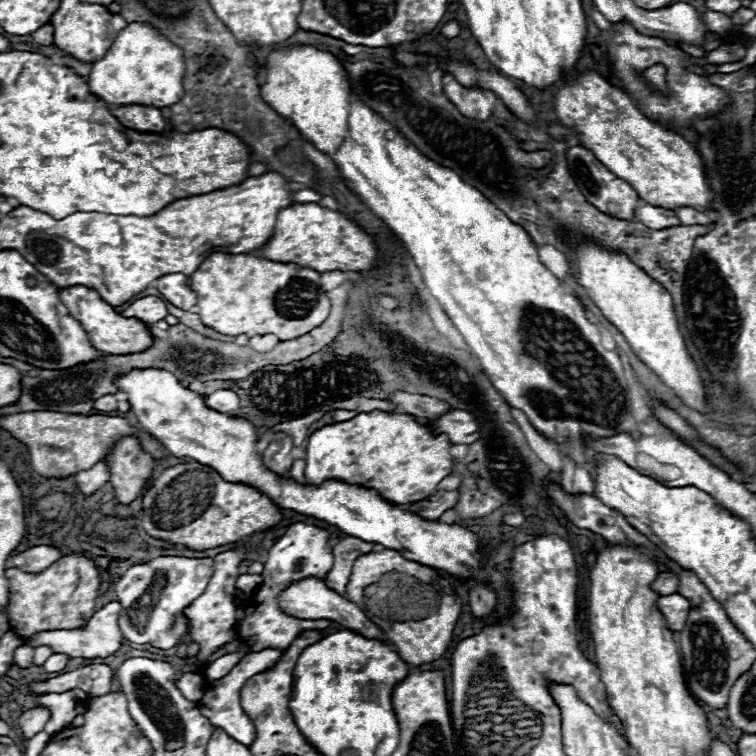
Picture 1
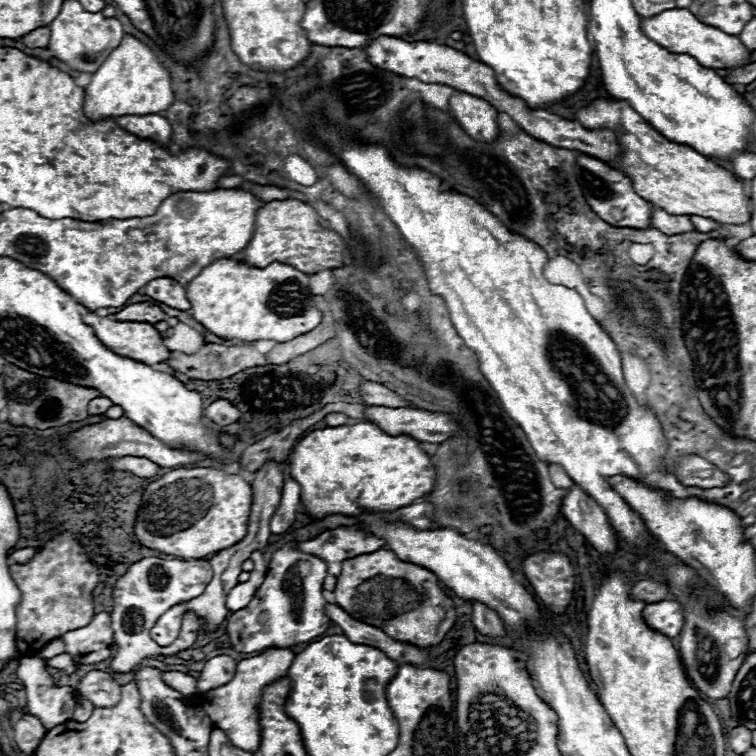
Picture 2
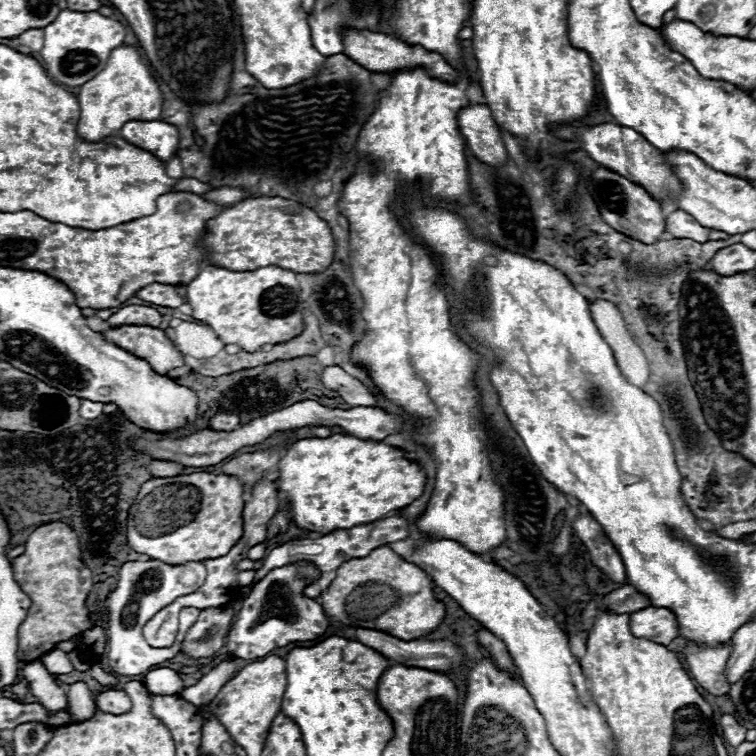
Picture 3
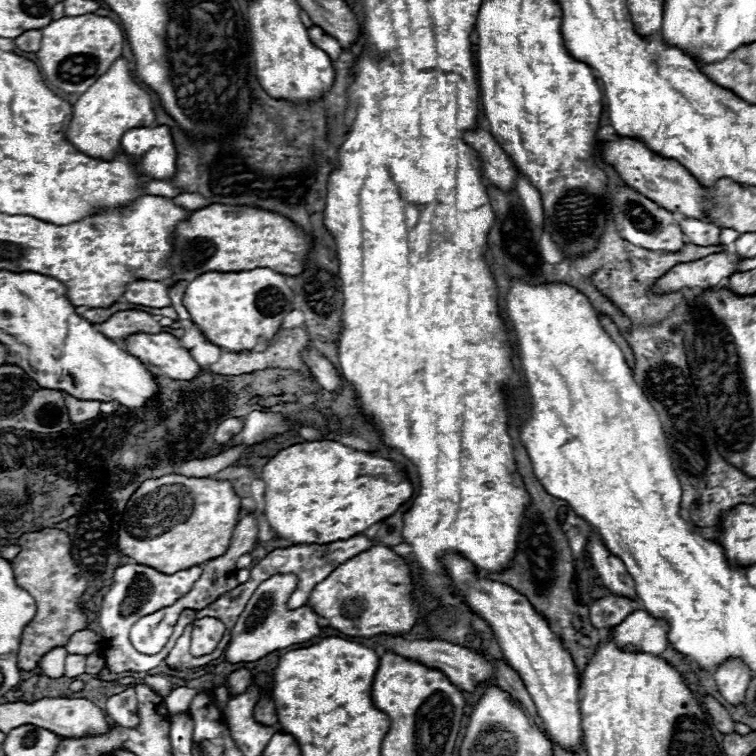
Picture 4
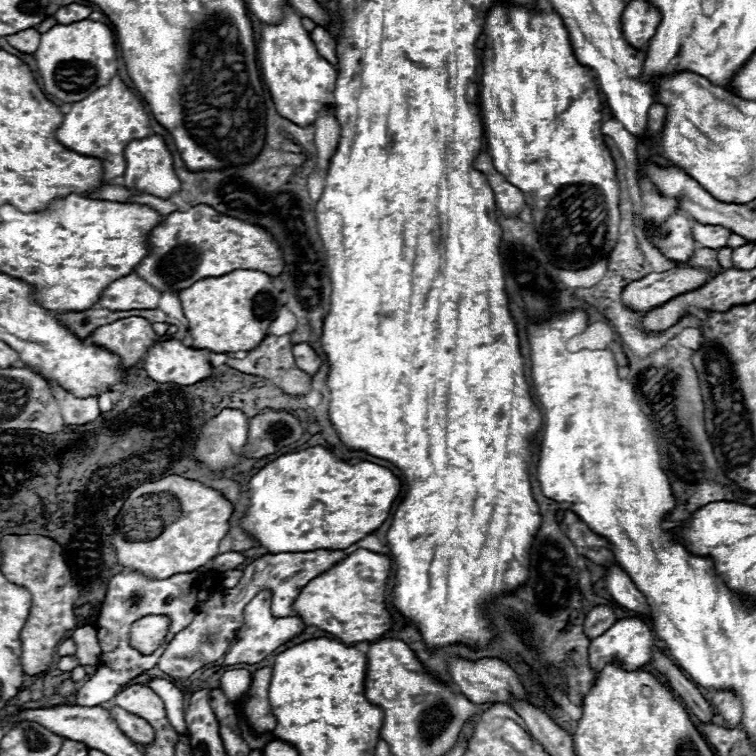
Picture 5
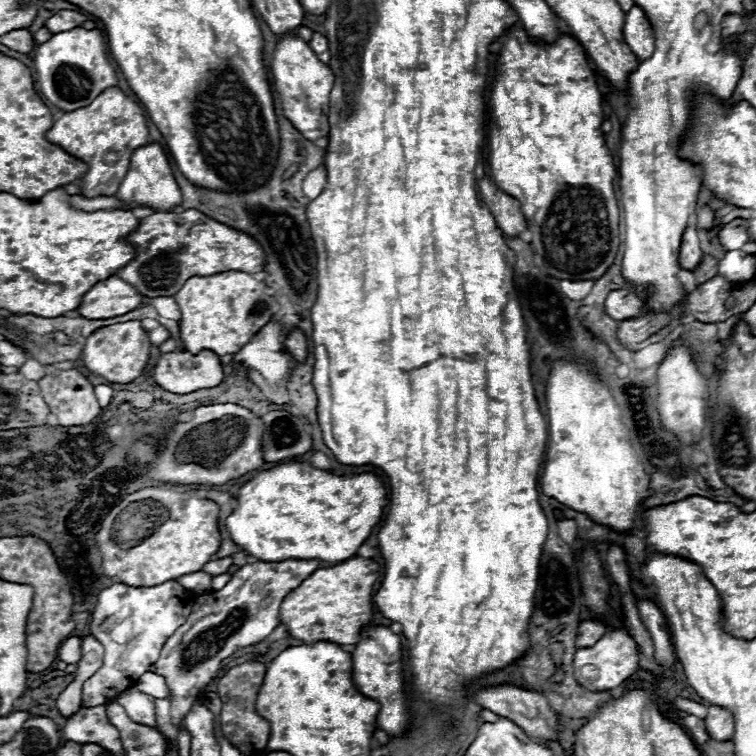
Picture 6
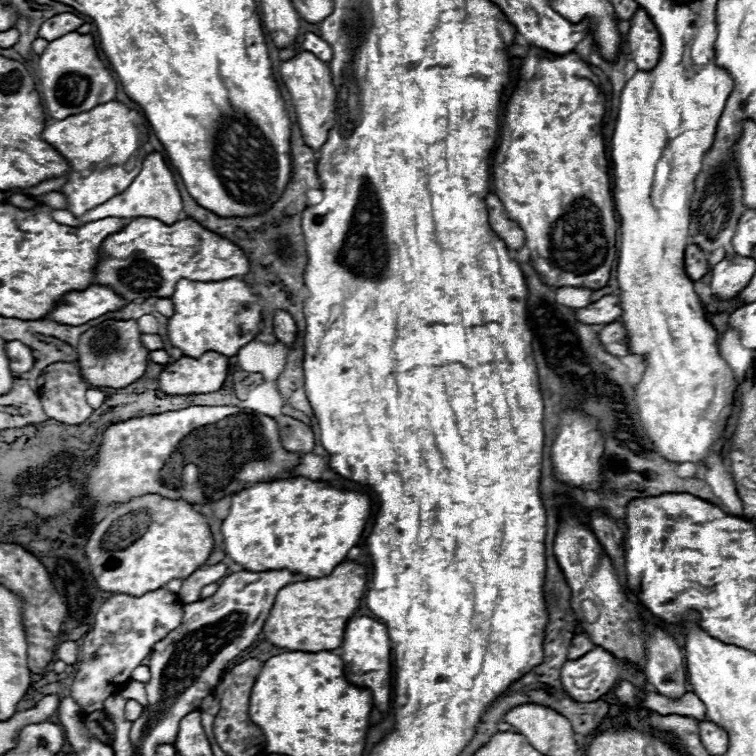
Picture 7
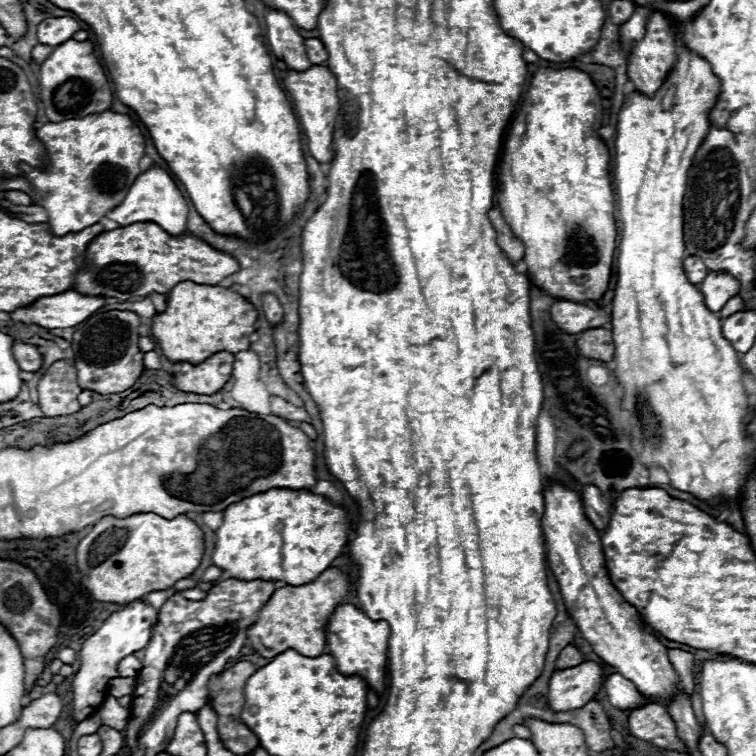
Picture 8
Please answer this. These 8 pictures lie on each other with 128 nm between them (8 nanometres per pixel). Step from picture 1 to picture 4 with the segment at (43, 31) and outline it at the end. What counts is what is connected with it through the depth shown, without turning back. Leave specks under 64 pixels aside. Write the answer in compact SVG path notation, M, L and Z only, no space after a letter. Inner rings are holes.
M28 30L28 32L20 34L18 38L14 38L14 42L24 52L36 52L40 48L40 38L42 38L40 30Z

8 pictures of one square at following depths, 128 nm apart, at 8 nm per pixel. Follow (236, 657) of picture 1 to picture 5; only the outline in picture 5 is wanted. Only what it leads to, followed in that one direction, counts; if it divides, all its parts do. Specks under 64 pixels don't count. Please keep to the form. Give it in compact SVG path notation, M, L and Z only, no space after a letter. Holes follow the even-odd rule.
M152 678L144 686L156 690L156 694L160 694L160 698L164 700L166 716L168 716L172 728L178 734L188 734L188 728L184 722L184 694L172 682L168 682L164 678Z

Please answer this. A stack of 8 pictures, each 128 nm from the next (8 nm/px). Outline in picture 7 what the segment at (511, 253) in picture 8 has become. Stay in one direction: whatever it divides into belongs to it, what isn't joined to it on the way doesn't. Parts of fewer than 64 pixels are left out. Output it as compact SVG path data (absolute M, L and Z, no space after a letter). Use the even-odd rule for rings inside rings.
M488 194L486 196L486 206L488 206L488 220L492 230L496 232L496 236L500 240L504 240L504 244L510 250L520 250L524 246L524 232L522 228L518 228L516 222L512 222L502 206L502 202L496 198L496 194Z

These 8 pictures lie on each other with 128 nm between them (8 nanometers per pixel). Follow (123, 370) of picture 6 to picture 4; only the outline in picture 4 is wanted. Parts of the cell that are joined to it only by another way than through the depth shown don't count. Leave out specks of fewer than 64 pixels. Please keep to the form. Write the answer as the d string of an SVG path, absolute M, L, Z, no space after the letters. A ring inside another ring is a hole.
M122 310L110 316L106 322L98 324L96 330L114 342L124 342L124 338L130 334L158 334L162 332L162 326L158 320L154 320L152 314L140 310Z

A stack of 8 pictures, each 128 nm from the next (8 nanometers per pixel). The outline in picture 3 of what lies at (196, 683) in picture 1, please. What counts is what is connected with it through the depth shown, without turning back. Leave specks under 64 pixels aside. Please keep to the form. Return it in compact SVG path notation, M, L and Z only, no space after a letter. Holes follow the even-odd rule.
M156 668L144 674L144 686L152 694L180 694L184 682L172 668Z

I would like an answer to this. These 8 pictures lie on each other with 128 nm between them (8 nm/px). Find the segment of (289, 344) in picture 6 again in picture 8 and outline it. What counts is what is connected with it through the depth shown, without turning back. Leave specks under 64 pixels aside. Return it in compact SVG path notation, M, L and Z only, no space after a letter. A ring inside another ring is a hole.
M264 294L262 296L262 310L264 310L270 324L278 324L282 320L284 310L282 310L282 306L280 306L280 302L274 294Z

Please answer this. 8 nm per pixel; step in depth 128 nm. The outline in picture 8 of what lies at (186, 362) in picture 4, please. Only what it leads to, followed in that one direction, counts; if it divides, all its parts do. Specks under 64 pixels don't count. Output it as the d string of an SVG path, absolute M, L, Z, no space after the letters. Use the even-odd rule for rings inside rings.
M216 352L198 366L184 364L172 384L190 394L216 394L230 380L232 364L234 356L230 352Z

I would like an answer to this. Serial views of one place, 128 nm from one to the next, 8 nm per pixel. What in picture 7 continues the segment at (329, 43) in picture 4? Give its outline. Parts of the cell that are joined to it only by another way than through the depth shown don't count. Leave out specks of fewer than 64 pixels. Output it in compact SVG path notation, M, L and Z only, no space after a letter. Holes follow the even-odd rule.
M312 32L304 34L302 48L304 48L306 52L312 52L312 54L314 54L318 60L322 60L322 62L330 62L330 60L332 60L332 48L330 48L320 36L316 36L316 34L312 34Z

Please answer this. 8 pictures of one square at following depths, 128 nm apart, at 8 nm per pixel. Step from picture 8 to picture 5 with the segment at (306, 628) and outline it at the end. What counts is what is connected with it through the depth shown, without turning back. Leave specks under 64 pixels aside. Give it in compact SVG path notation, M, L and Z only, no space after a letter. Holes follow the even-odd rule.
M360 548L324 574L312 578L312 582L300 590L292 608L304 626L316 626L318 630L330 632L344 644L376 640L392 626L384 596L388 576L390 558Z

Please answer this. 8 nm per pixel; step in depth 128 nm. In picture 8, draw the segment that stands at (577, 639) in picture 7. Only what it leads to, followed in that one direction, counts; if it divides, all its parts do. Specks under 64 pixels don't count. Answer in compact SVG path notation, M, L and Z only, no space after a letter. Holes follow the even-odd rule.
M566 646L558 658L556 658L556 664L554 664L554 670L566 670L566 668L572 668L572 666L578 666L582 662L582 652L574 646Z

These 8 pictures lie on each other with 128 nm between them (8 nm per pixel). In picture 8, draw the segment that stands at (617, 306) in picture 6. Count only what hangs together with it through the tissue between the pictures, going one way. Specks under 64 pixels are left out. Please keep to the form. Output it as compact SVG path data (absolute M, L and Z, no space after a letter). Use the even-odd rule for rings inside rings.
M556 302L550 306L550 318L568 330L568 334L578 334L588 328L600 328L604 322L610 322L610 316L604 316L604 308L590 308L576 302Z

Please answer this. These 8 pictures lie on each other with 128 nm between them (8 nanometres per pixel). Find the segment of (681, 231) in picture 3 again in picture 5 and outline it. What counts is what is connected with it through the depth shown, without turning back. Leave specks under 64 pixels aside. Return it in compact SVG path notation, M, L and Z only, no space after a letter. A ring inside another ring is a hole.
M692 222L692 234L700 246L718 250L728 244L728 238L732 232L724 226L704 226L700 222Z

